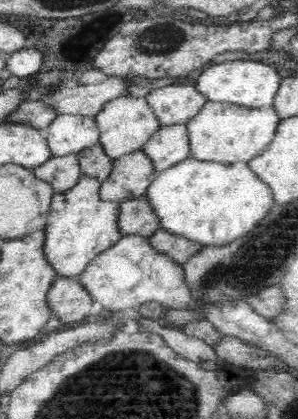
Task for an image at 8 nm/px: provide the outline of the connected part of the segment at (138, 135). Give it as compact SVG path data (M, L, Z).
M127 95L108 101L95 115L95 122L100 132L99 144L103 145L107 156L114 160L141 150L153 133L162 126L145 98L127 97Z

